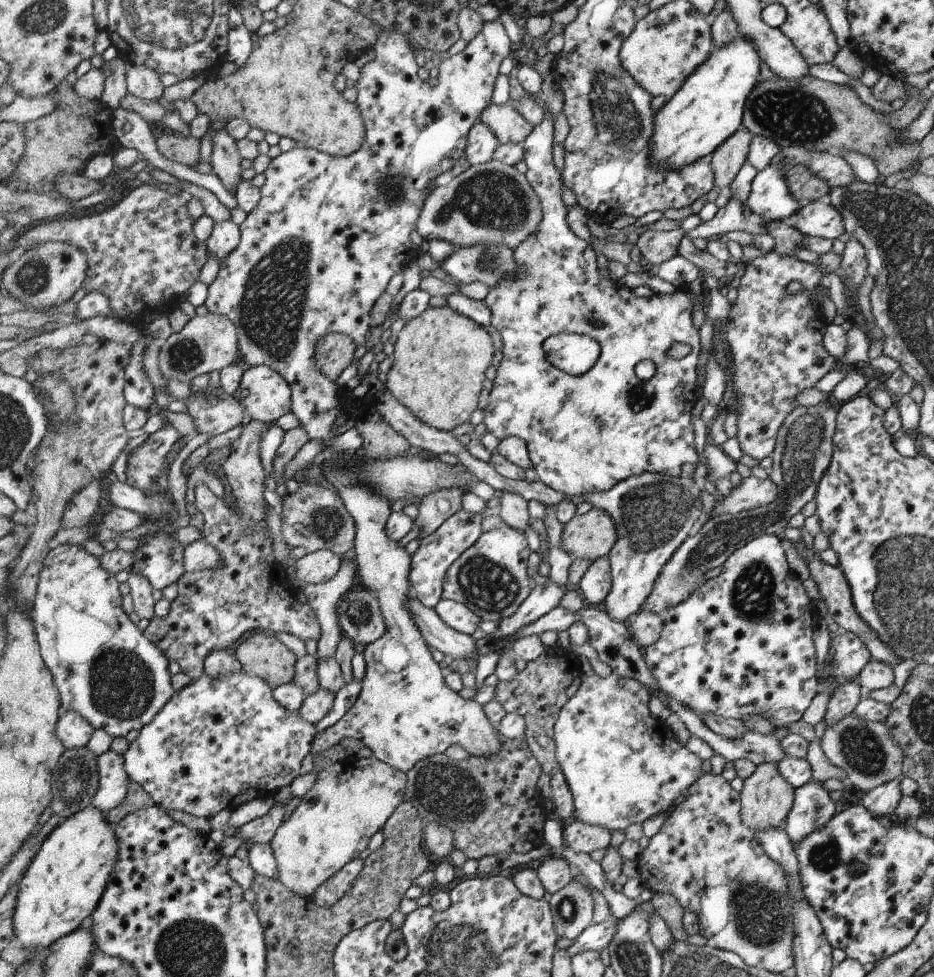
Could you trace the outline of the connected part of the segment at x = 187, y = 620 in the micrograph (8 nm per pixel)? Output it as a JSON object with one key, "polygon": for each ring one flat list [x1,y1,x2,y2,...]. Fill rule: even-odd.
{"polygon":[[247,420,244,425,242,436,234,444,234,452,222,464,222,470,236,499,237,511,231,511,223,498,214,495,206,481,200,481,195,488,193,509,204,515,205,522,202,539,218,549,221,564,216,568,186,571,177,582,178,596,174,600,173,611,166,618,156,616,145,631,146,636,166,652,170,660,176,660,182,671,193,680,205,674,205,660,212,650,226,651,248,630,265,630,269,634,287,632,304,642,308,638,318,641,321,635,321,625,309,600,300,588,296,590,296,586,290,586,286,565,280,566,281,562,276,560,272,551,273,539,266,525,269,504,263,495,266,480,260,462,260,434,270,428,270,424]]}

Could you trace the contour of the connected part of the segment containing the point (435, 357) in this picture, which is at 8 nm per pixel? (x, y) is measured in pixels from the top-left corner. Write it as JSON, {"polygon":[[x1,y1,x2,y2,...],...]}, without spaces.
{"polygon":[[448,305,428,307,421,315,406,321,394,344,393,363,387,375,386,388,422,423,441,431,451,431,470,420,478,406,478,394,484,388,484,372,492,364,494,344,490,334,474,320,452,310]]}

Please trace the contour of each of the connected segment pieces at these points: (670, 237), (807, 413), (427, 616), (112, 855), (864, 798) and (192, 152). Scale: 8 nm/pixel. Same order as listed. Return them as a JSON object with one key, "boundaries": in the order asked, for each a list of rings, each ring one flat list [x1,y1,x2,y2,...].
{"boundaries":[[[681,228,671,231,648,230,643,232,636,244,640,250,641,263,654,270,659,264,670,260,678,254,683,236,684,230]],[[828,400,815,406,796,407,777,432,776,448,771,454,773,465,768,474,769,479,780,488,777,498,757,509,742,511,737,515,718,515,708,520,698,533,690,536,681,547,678,547,673,558,665,564,641,611,652,611,663,616,671,606,682,602,694,586,699,589,704,581,710,579,706,573,722,566,741,546,762,535,779,535,788,526,790,518,801,512,804,505,815,498,818,483,825,475,833,457,836,419,837,411]],[[415,596,409,600,409,608,425,640,432,648,442,652,447,661,477,658,476,643,472,635,468,636,446,625,435,609,423,605]],[[94,805,73,814,63,820,62,824,45,840,34,862,19,884,20,894,15,927,18,936,16,945,36,948,51,948,54,943,76,932,86,918,90,918,100,906,109,887,110,879,121,855,121,840,117,829,110,824,102,809]],[[901,778,877,786,867,793,859,794,854,800,871,812,871,816,879,818,893,814,902,798,900,792]],[[167,131,158,140,159,149,172,162,196,167,200,160,200,140,192,135,184,136,178,132]]]}

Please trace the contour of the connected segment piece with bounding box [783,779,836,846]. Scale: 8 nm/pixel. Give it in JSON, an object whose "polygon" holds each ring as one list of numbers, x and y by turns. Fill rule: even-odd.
{"polygon":[[812,779,804,787,796,789,793,808,783,826,793,846,824,827,835,815,835,802,820,783]]}

